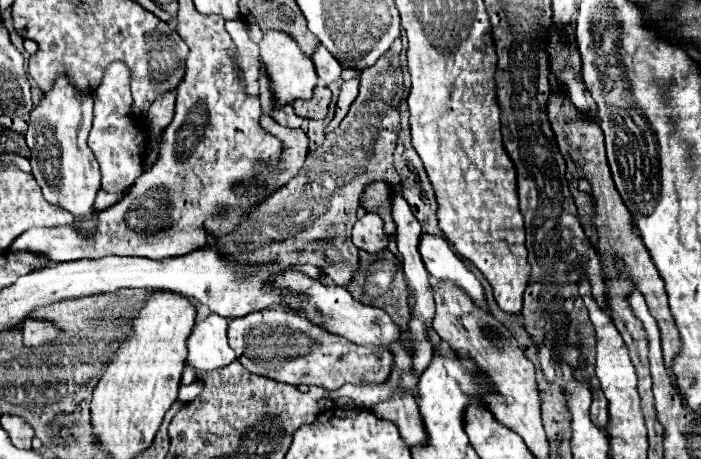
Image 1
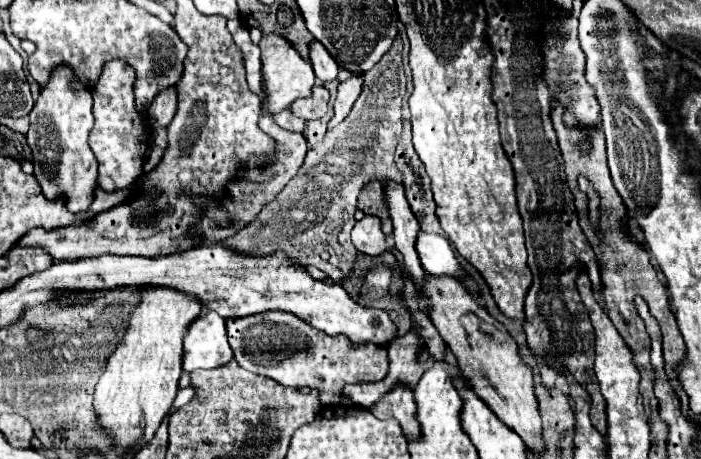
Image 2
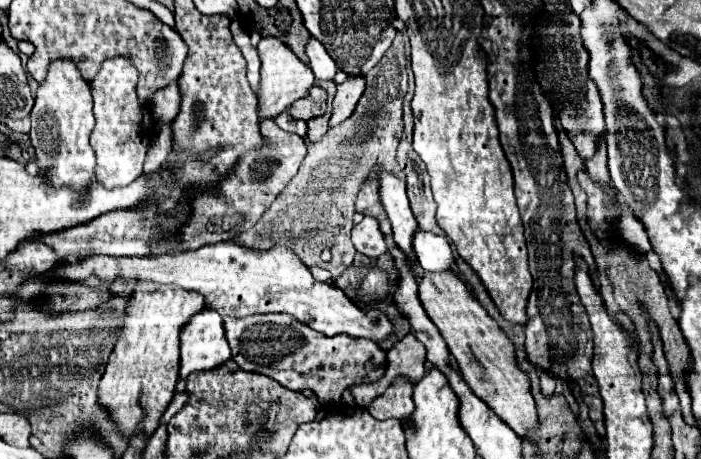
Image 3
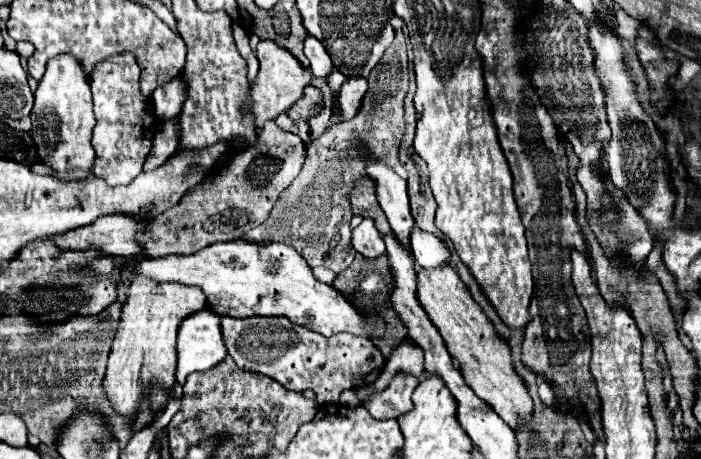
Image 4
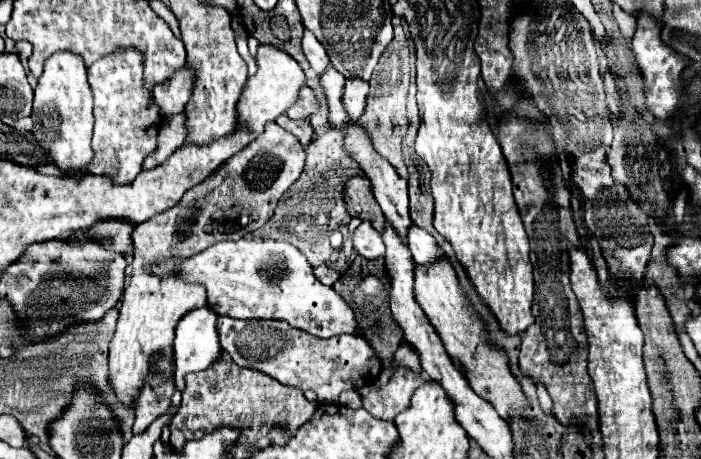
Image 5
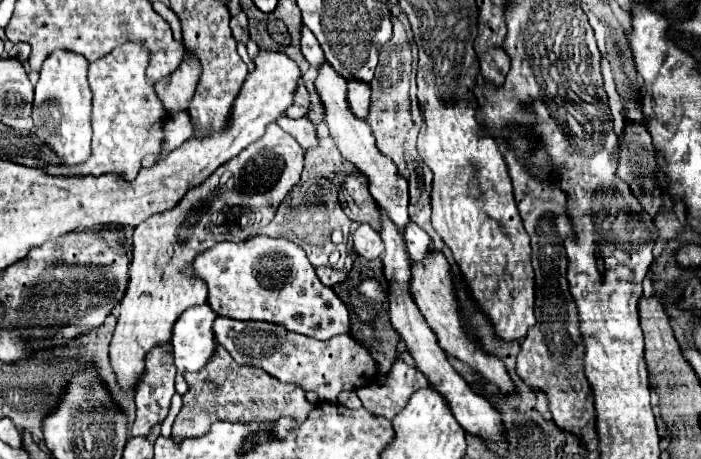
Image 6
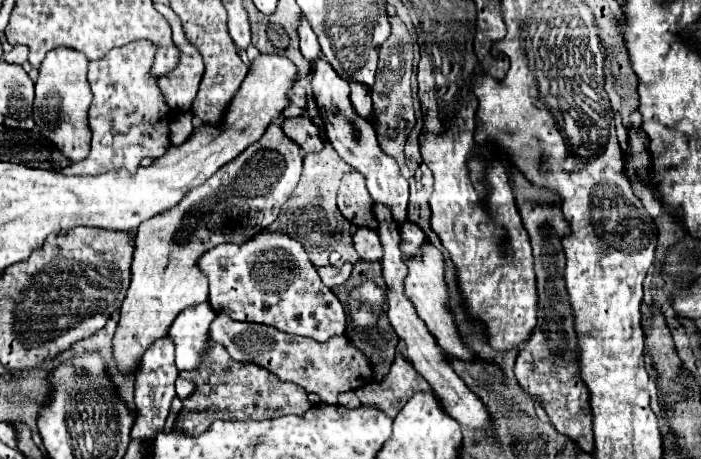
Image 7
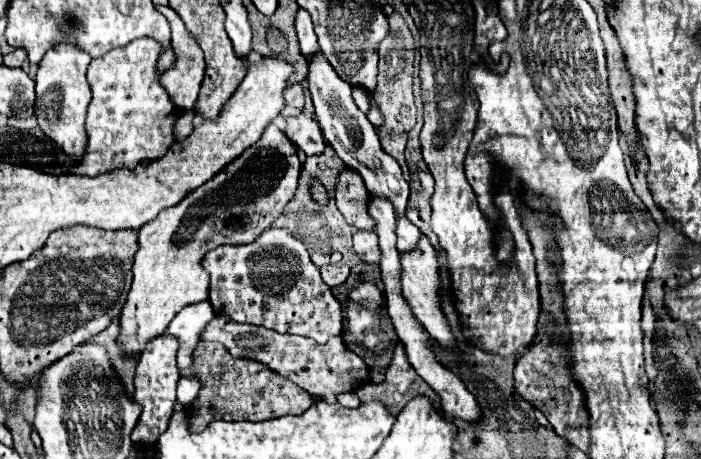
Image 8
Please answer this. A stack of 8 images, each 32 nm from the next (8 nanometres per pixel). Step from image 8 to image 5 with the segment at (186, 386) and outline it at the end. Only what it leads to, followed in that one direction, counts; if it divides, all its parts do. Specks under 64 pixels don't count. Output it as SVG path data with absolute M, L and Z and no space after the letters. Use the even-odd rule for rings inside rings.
M208 306L194 308L176 324L174 340L174 378L176 388L184 390L184 376L188 372L206 370L220 356L220 340L216 332L216 312Z

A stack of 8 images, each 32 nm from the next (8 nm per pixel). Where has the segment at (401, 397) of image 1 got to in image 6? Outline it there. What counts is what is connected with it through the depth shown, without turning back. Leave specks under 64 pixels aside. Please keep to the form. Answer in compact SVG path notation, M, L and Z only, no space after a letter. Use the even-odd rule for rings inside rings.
M396 360L384 384L376 384L376 382L368 384L356 390L356 394L362 400L364 408L392 420L408 404L410 396L416 390L426 388L428 385L428 380L420 372L416 372L414 366Z

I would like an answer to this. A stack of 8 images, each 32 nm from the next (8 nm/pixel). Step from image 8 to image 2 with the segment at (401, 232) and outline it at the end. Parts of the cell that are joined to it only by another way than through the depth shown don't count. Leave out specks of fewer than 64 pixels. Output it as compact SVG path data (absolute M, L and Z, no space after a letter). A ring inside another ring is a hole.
M420 232L420 236L416 238L416 252L420 256L420 264L428 274L436 274L436 276L454 276L458 278L472 294L478 292L476 284L472 282L472 278L466 276L466 272L460 268L454 250L450 246L450 242L440 236L440 234L428 234L428 232Z

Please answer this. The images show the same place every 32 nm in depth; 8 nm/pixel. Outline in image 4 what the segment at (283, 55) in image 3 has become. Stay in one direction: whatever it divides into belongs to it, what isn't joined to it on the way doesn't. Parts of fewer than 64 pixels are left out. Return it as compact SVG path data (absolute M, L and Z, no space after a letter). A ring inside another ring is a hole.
M264 40L264 42L258 44L256 56L258 56L258 62L260 62L260 70L258 70L256 80L250 84L248 98L252 100L252 106L246 108L246 110L252 114L254 128L260 134L260 128L264 126L266 120L278 118L282 112L286 112L302 96L302 90L310 84L312 76L308 74L308 70L304 70L300 66L300 62L288 50L280 48L278 44L270 42L270 40Z

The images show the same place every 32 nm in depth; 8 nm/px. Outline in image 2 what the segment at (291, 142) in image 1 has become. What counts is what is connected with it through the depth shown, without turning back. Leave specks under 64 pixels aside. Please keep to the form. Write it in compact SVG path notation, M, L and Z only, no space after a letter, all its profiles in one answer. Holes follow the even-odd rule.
M260 116L258 126L268 136L272 136L272 140L276 140L276 156L252 156L252 160L248 160L248 172L244 172L244 180L232 180L232 184L228 184L228 192L232 192L234 200L232 202L228 200L228 204L212 204L212 208L204 210L200 224L196 224L192 230L196 234L196 240L192 240L192 246L222 242L234 236L240 228L254 222L260 210L276 198L276 194L296 176L298 168L302 166L308 150L304 136L300 136L298 132L288 132L280 128L272 120L272 116Z

